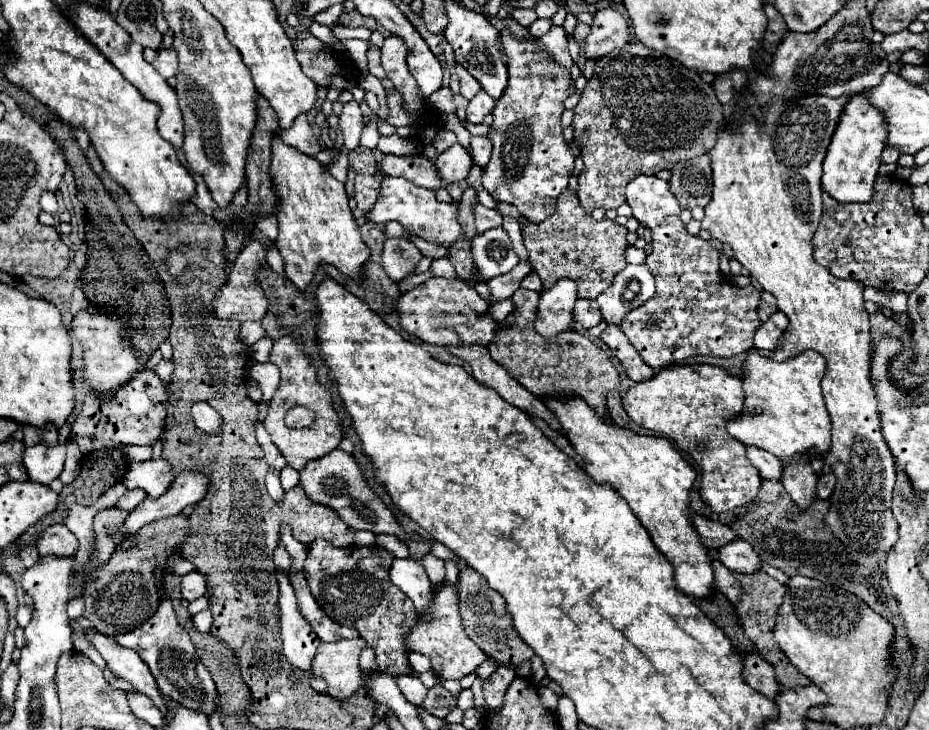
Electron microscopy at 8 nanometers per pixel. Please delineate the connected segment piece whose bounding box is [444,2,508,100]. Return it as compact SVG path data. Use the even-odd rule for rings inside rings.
M446 2L446 10L448 10L450 24L448 24L444 36L454 48L456 62L462 64L494 100L498 100L500 94L506 90L506 84L508 84L506 54L502 50L500 32L482 14L470 12L470 10L458 6L456 2Z

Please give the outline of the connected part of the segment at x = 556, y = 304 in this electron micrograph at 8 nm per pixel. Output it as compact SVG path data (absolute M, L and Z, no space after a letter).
M560 280L546 292L540 292L540 308L536 316L536 332L552 338L564 330L572 328L572 310L578 300L576 282Z

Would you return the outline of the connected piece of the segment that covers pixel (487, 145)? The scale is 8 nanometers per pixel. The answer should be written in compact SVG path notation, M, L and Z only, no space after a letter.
M472 136L472 158L480 168L488 164L490 154L492 154L492 142L484 136Z

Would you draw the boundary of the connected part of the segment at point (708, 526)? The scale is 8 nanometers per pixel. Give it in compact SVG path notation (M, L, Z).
M692 514L692 522L694 522L694 528L698 530L698 534L702 536L702 544L712 548L712 550L720 550L720 546L726 546L728 542L736 540L736 534L720 524L720 522L714 522L714 520L708 520L704 516L698 516L698 514Z

